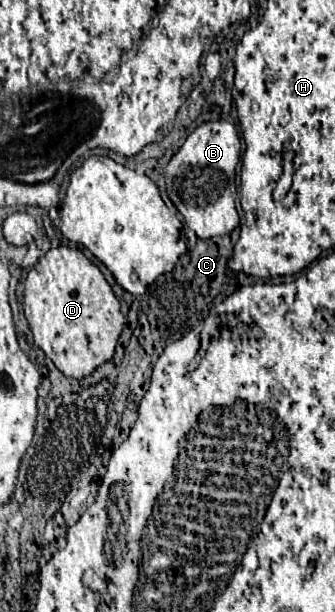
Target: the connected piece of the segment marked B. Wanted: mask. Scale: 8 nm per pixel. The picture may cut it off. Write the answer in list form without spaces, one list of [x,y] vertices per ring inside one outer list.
[[[227,120],[203,122],[197,126],[165,166],[167,196],[183,214],[187,226],[199,238],[215,238],[229,234],[239,224],[235,210],[235,168],[241,158],[241,140],[233,124]]]

